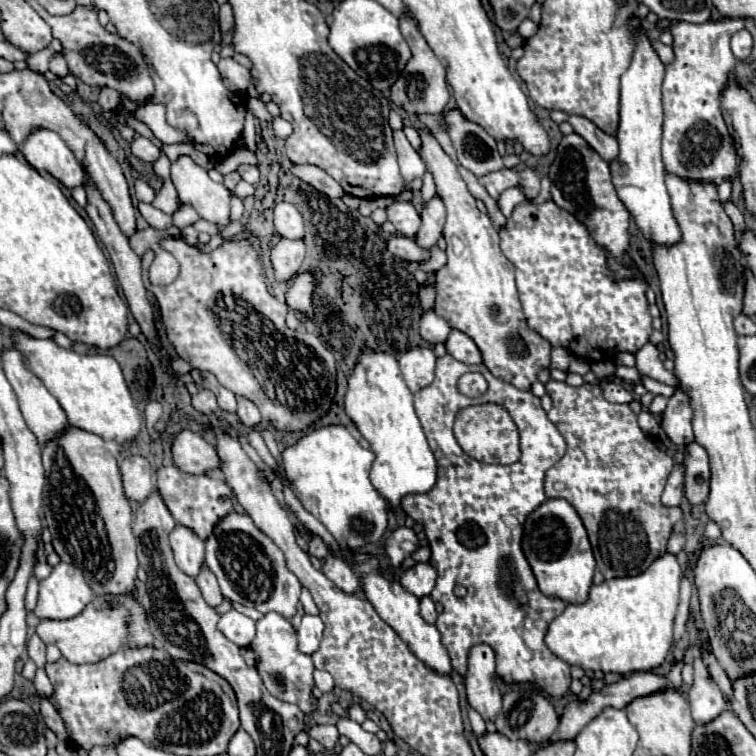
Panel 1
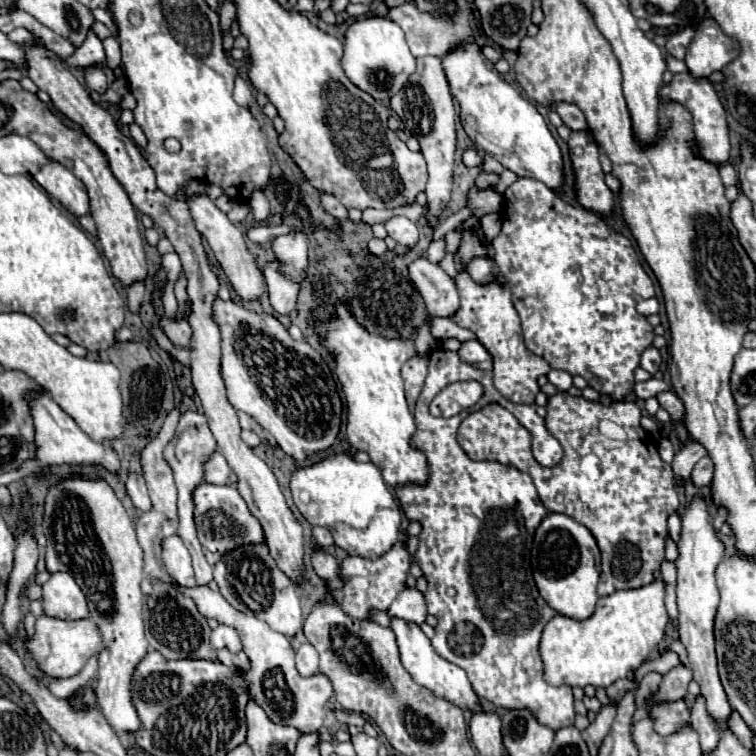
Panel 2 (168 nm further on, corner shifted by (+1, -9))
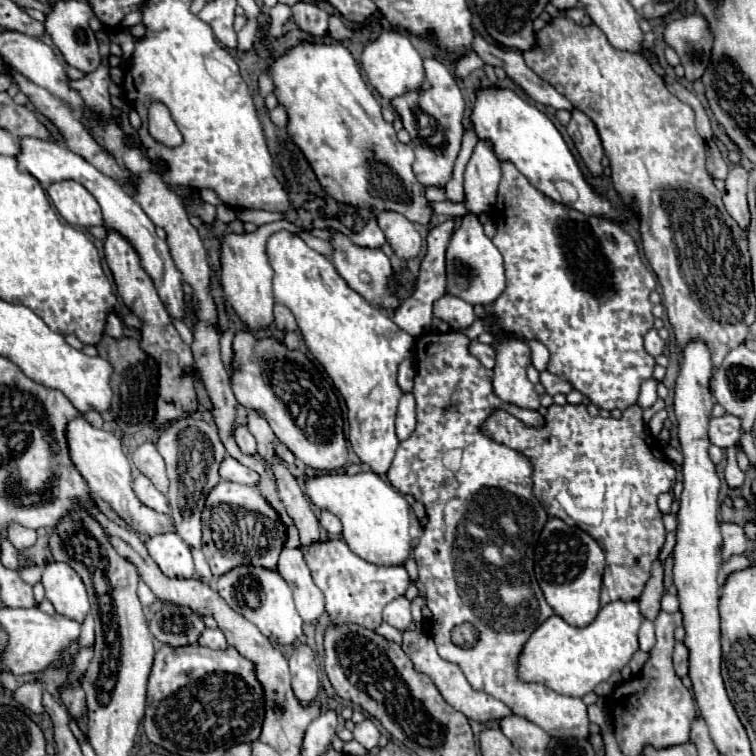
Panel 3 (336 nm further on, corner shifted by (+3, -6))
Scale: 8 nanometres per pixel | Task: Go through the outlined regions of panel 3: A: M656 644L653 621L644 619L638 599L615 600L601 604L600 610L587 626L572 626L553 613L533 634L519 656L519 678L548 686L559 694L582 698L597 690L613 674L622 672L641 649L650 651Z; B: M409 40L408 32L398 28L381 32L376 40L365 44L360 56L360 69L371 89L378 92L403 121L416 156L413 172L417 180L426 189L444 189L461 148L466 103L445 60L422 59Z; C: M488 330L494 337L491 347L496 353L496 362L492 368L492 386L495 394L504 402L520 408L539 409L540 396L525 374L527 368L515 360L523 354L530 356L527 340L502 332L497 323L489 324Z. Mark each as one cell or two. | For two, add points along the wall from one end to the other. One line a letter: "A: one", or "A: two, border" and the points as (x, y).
A: two, border (644, 619), (637, 633), (637, 643), (640, 648)
B: two, border (423, 59), (422, 83), (387, 102)
C: one

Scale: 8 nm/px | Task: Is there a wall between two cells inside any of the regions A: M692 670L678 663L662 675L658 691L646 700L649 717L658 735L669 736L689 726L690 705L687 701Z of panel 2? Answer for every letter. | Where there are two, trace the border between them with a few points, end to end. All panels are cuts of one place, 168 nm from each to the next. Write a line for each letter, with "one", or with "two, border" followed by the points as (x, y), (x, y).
A: two, border (686, 699), (677, 699), (669, 702), (655, 701), (647, 707)

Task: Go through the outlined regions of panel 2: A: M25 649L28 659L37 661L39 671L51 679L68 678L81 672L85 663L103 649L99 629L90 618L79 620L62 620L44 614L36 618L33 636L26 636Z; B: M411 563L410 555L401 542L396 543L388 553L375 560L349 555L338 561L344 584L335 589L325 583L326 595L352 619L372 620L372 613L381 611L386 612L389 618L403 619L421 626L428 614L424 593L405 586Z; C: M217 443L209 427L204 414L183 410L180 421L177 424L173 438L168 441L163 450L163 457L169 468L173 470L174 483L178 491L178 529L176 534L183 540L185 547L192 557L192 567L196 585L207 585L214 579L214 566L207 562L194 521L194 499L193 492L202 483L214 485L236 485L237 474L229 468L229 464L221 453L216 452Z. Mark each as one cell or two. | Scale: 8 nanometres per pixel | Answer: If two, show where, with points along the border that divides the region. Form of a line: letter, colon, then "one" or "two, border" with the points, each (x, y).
A: one
B: two, border (405, 589), (393, 599), (386, 612)
C: two, border (215, 451), (203, 465), (204, 480), (206, 482)

